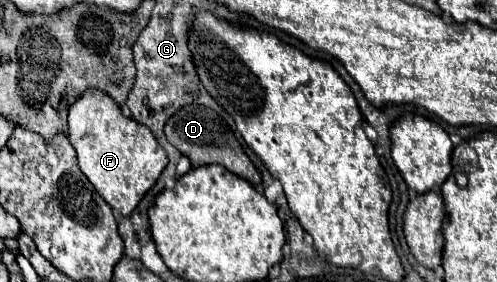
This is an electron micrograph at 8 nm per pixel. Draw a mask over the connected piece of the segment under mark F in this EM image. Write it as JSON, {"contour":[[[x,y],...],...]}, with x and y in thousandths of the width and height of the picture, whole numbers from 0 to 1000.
{"contour":[[[177,319],[141,376],[137,440],[137,496],[157,546],[161,603],[237,759],[262,766],[334,596],[330,525],[314,504],[302,454],[254,418],[241,376],[197,319]]]}

